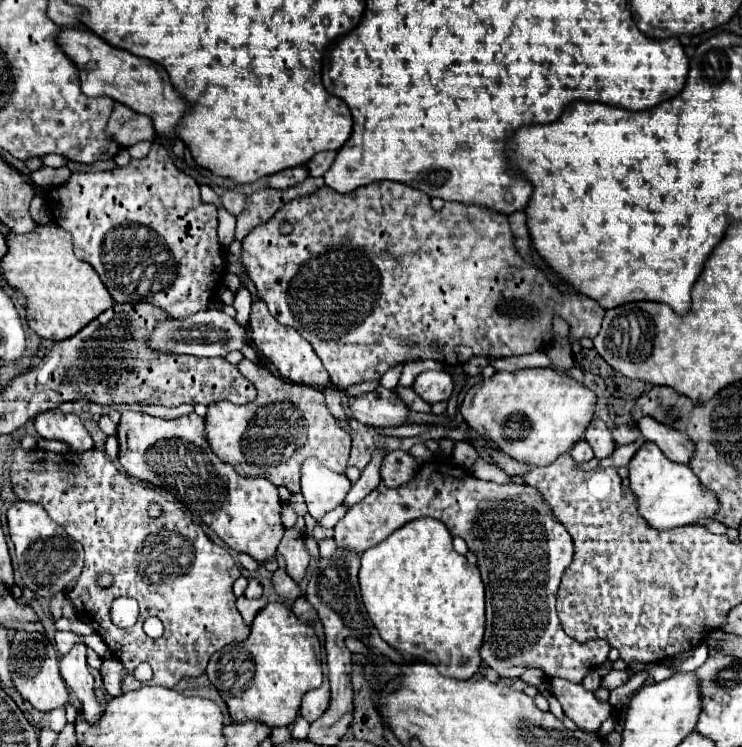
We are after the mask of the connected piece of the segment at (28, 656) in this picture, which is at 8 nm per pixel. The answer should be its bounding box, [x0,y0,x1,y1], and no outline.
[9,632,69,712]

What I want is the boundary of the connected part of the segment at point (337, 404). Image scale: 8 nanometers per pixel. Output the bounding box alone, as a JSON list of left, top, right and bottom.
[323,382,349,430]

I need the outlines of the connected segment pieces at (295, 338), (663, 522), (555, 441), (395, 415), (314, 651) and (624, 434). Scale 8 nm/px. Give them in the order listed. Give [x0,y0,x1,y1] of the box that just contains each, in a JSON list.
[[249,300,329,388],[629,442,717,530],[459,368,597,466],[349,386,407,426],[207,602,321,728],[611,424,639,444]]

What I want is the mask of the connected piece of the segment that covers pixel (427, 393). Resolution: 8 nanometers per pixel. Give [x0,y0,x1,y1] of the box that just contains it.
[413,370,453,404]

